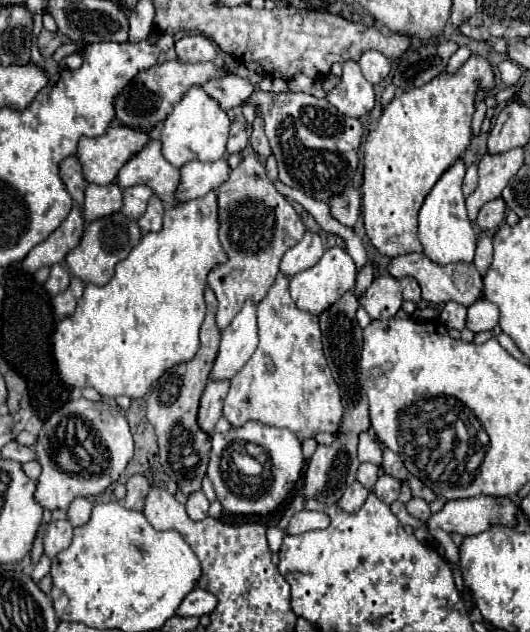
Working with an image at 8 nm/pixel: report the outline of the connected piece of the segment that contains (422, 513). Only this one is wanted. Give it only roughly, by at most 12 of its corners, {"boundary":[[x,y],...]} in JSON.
{"boundary":[[421,498],[405,504],[407,512],[423,522],[431,516],[429,504]]}

